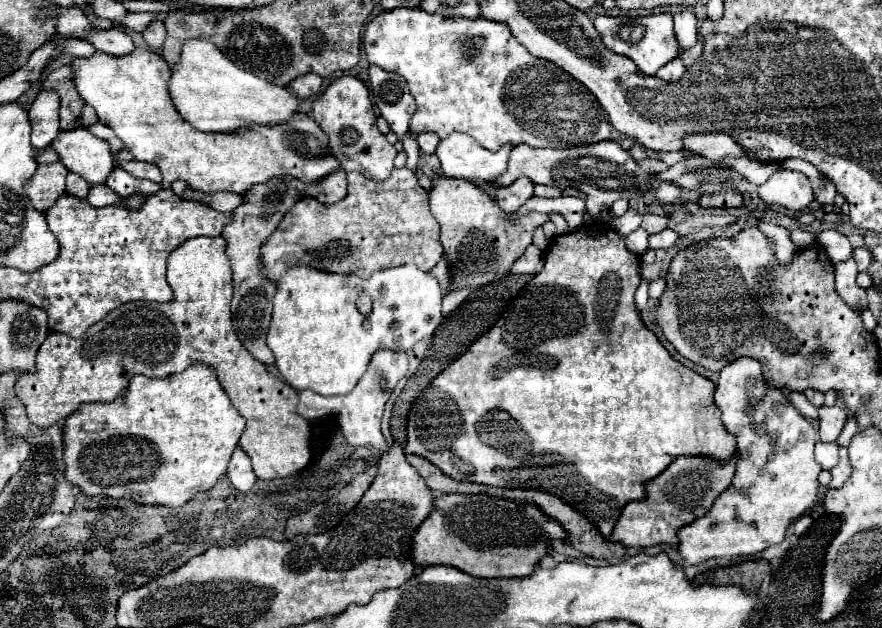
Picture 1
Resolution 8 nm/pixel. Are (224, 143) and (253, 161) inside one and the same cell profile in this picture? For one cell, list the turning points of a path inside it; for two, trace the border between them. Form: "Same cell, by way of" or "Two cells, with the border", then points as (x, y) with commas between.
Same cell, by way of (239, 152)

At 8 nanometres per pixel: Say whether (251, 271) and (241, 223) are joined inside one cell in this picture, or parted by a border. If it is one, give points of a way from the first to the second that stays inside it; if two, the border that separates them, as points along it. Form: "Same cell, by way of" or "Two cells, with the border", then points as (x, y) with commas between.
Same cell, by way of (250, 247)

